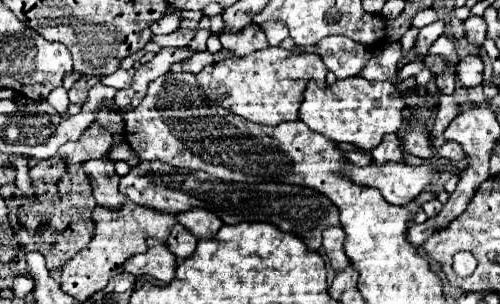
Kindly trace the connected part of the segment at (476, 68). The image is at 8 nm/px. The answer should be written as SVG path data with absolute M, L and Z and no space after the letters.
M464 56L456 64L456 76L462 82L462 86L466 86L466 88L480 86L482 84L482 72L484 72L484 64L482 64L480 56Z

